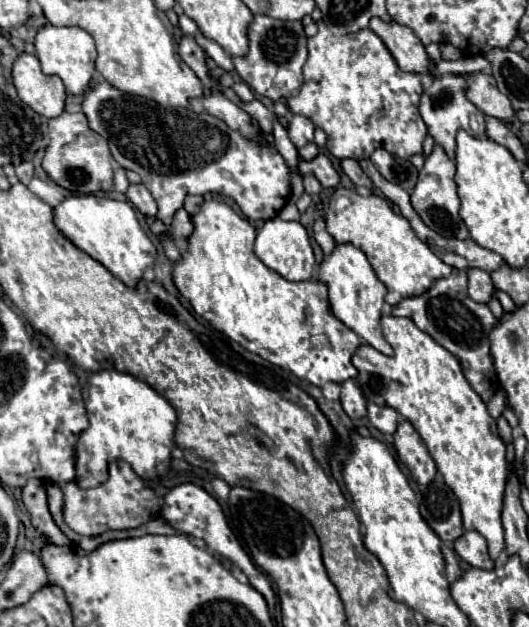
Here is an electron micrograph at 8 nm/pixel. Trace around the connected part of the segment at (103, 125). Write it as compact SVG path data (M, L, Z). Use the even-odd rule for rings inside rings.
M108 81L98 83L92 87L82 103L82 111L88 117L90 127L108 139L110 151L114 159L130 171L136 171L142 177L142 183L150 193L154 193L154 201L158 201L158 219L162 219L166 225L172 223L172 217L176 209L182 207L184 197L188 193L192 195L204 195L204 193L220 193L226 197L232 197L242 213L256 221L256 219L272 219L278 215L278 211L288 203L288 197L292 193L292 169L286 165L284 157L278 153L274 145L272 133L260 133L258 139L248 139L240 135L240 131L228 129L228 125L208 113L194 113L192 109L184 107L164 107L152 99L138 97L124 93L110 85Z

